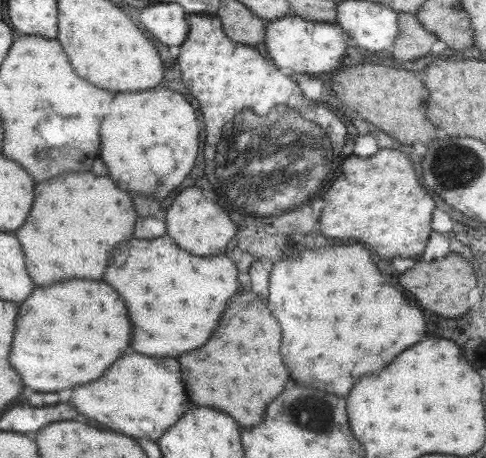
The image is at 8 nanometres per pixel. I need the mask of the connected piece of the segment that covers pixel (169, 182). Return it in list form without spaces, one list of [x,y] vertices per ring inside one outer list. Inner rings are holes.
[[[164,88],[116,94],[106,120],[112,122],[102,122],[100,126],[100,160],[106,164],[110,180],[128,194],[138,192],[144,198],[162,200],[186,178],[186,174],[194,166],[194,158],[198,152],[200,122],[196,110],[180,94]]]

